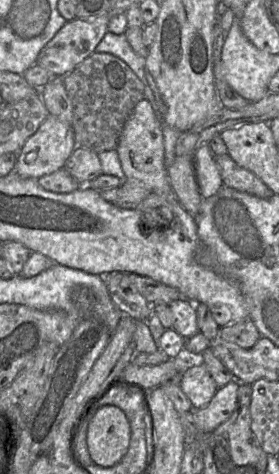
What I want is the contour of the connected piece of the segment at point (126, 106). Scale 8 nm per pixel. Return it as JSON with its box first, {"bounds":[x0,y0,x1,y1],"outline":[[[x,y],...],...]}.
{"bounds":[61,52,145,153],"outline":[[[97,52],[61,79],[72,103],[72,128],[77,147],[96,153],[116,149],[128,117],[138,102],[145,99],[142,81],[120,58]]]}

